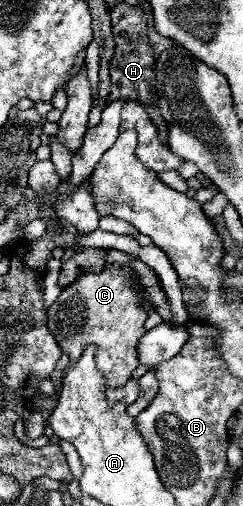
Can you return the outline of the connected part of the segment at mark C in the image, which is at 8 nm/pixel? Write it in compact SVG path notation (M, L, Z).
M108 265L102 273L84 273L72 285L62 289L58 301L48 309L48 329L62 347L62 351L70 357L70 365L74 365L86 345L96 345L96 367L102 371L106 379L106 387L120 387L130 377L132 371L140 365L138 363L138 341L146 333L144 321L148 317L148 309L142 307L136 287L132 285L134 271L128 265Z

